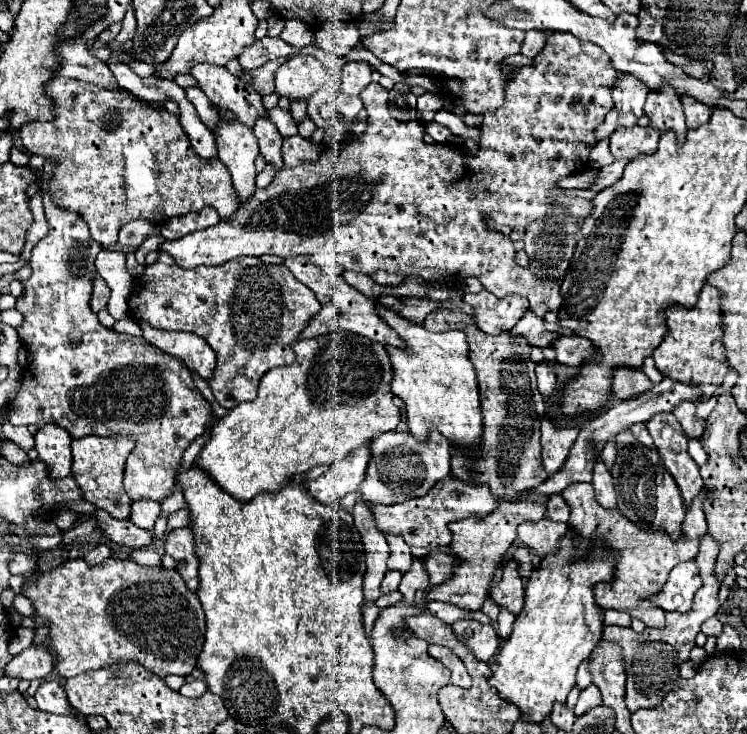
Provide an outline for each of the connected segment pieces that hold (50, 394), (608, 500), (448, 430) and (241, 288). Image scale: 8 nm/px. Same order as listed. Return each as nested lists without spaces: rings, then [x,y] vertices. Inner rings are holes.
[[[46,160],[42,172],[42,200],[50,230],[32,250],[32,276],[22,282],[24,294],[16,302],[16,310],[24,316],[22,326],[16,330],[32,360],[26,366],[30,374],[22,374],[22,386],[16,398],[10,402],[10,422],[14,426],[34,424],[38,428],[52,422],[66,428],[72,438],[82,438],[88,434],[134,436],[136,448],[126,460],[124,490],[132,500],[162,502],[174,492],[174,476],[182,462],[184,450],[208,426],[210,404],[198,392],[190,370],[182,368],[182,360],[174,360],[174,356],[170,356],[168,366],[166,352],[154,348],[142,336],[118,334],[98,322],[98,316],[90,308],[90,298],[96,276],[94,260],[102,246],[90,236],[82,216],[54,204],[50,196],[50,178],[54,178],[56,168],[56,160]]]
[[[598,452],[598,460],[594,460],[594,492],[598,502],[604,508],[616,508],[616,494],[614,494],[614,484],[612,484],[612,476],[610,470],[606,468],[606,464],[602,462],[602,456]]]
[[[376,304],[378,316],[396,330],[406,346],[394,348],[386,346],[386,352],[392,362],[392,392],[404,400],[408,416],[408,432],[418,440],[426,442],[430,430],[438,430],[450,440],[450,444],[470,458],[480,458],[482,442],[482,408],[480,408],[480,390],[476,382],[474,366],[468,360],[466,334],[462,330],[450,330],[444,334],[428,332],[422,324],[410,324],[402,320],[398,312],[382,308]]]
[[[158,252],[158,260],[144,268],[144,276],[136,282],[128,306],[136,320],[144,320],[150,326],[164,330],[192,332],[210,344],[210,348],[216,352],[216,368],[208,384],[216,402],[228,410],[240,402],[256,398],[258,382],[266,370],[294,362],[290,344],[298,340],[298,334],[308,324],[310,316],[320,310],[320,302],[312,290],[300,284],[284,264],[264,264],[260,258],[244,256],[218,266],[184,270],[170,260],[170,256],[164,256],[164,252]]]

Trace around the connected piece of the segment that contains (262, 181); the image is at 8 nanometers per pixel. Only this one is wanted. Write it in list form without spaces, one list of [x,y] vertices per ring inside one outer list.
[[[266,162],[266,166],[264,166],[264,170],[258,174],[258,180],[256,180],[256,184],[258,184],[258,188],[264,188],[264,186],[268,186],[270,182],[272,182],[272,178],[274,178],[274,174],[276,174],[276,168],[274,168],[274,164],[270,164],[270,162]]]

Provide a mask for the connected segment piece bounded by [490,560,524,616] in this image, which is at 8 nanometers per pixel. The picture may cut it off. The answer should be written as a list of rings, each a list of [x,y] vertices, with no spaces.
[[[506,562],[504,566],[504,578],[500,580],[500,584],[496,584],[492,590],[490,590],[490,596],[492,600],[510,610],[514,616],[518,612],[522,612],[524,608],[524,582],[520,578],[520,574],[516,572],[516,562]]]

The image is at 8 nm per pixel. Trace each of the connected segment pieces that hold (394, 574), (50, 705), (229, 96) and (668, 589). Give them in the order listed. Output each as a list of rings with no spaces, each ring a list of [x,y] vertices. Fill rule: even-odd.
[[[388,570],[386,576],[384,576],[384,580],[382,580],[382,592],[386,594],[386,592],[396,590],[398,584],[400,584],[400,578],[402,578],[402,574],[398,570]]]
[[[44,680],[40,684],[40,688],[36,690],[34,698],[36,698],[38,708],[44,712],[74,716],[74,708],[70,706],[70,702],[66,698],[66,690],[58,680]]]
[[[200,62],[190,70],[190,74],[214,106],[232,110],[240,122],[254,126],[254,120],[260,114],[266,114],[262,96],[252,86],[242,84],[226,68]]]
[[[686,560],[678,564],[672,572],[660,594],[652,596],[652,602],[666,612],[688,612],[694,602],[694,594],[702,586],[700,570],[696,560]]]

